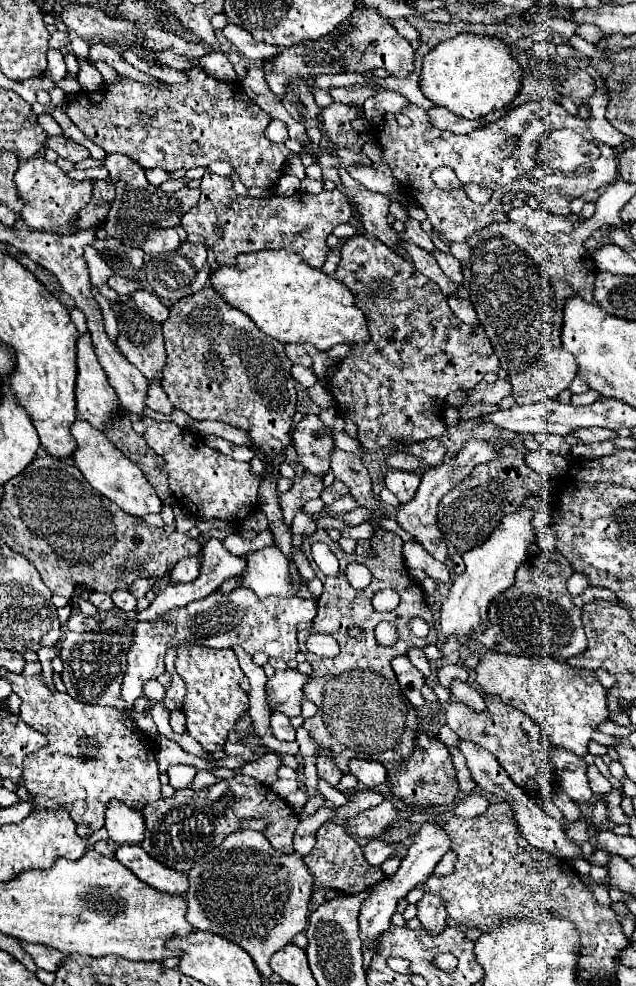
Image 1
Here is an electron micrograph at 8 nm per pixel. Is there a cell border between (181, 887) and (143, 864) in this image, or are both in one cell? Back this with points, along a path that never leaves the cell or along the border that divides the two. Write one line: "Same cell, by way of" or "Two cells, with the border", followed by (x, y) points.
Same cell, by way of (164, 873)

